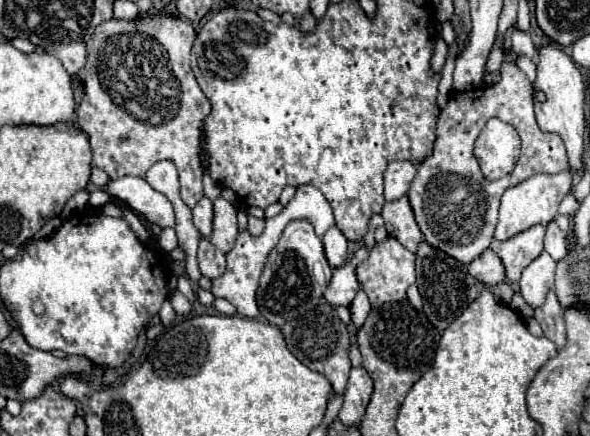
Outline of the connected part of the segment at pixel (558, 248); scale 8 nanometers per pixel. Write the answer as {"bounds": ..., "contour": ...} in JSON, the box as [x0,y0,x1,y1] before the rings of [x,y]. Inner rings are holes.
{"bounds":[545,220,567,260],"contour":[[[551,220],[551,222],[547,224],[545,250],[547,250],[555,260],[563,260],[565,254],[567,254],[567,248],[565,248],[565,234],[563,234],[561,228],[555,224],[555,220]]]}

